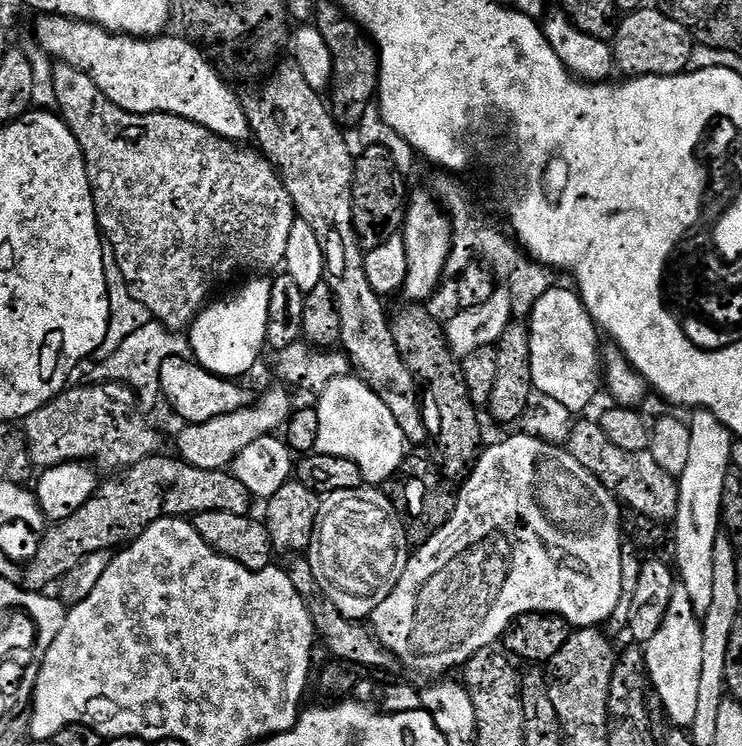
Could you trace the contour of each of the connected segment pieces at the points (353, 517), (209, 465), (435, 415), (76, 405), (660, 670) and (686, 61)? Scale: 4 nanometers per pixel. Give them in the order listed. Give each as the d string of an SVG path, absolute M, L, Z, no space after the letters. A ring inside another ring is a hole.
M361 486L354 490L338 490L323 497L306 559L316 579L318 592L333 604L329 605L339 615L348 620L367 621L372 612L378 610L386 598L390 598L390 590L398 586L398 578L402 578L406 570L409 555L408 532L392 500L379 487Z
M279 387L270 389L254 406L253 404L245 406L234 413L210 418L206 422L185 423L180 437L176 440L177 450L175 449L175 451L178 453L179 459L184 460L187 464L198 466L202 470L227 469L231 465L232 459L238 454L242 454L242 450L246 450L246 446L250 446L250 442L254 442L260 436L279 433L287 425L294 411L291 396L293 393L287 387Z
M420 302L413 303L412 308L391 317L394 342L402 354L402 362L410 366L410 374L414 374L417 385L422 386L422 407L424 410L424 425L428 431L429 441L436 443L434 463L440 473L449 482L463 482L467 480L473 468L480 460L482 443L480 444L480 420L476 417L477 405L472 403L470 390L466 390L466 378L461 361L452 353L448 345L448 333L443 323L439 324Z
M91 382L85 385L85 388L69 387L34 414L24 417L22 431L28 440L28 453L37 469L95 462L101 469L127 470L147 456L157 455L156 432L148 425L149 417L141 411L137 395L129 387Z
M678 586L672 591L670 606L664 615L664 621L660 623L658 634L654 638L646 641L644 648L644 661L648 667L648 678L651 687L660 695L660 700L664 703L664 712L673 720L675 727L680 730L691 729L694 716L698 711L698 682L702 678L702 632L704 625L701 617L690 606L690 594L686 594L683 586Z
M645 6L629 12L619 21L616 39L611 41L614 64L628 78L638 76L678 76L692 63L694 37L674 22L672 16L662 14L655 6Z

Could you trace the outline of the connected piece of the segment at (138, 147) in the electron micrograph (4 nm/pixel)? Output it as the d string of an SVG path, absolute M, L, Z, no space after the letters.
M57 63L52 73L56 108L70 126L74 138L78 138L88 167L88 177L92 183L92 197L96 207L96 221L100 223L103 239L113 248L114 258L117 260L118 269L122 272L122 278L128 284L129 293L146 306L153 321L160 321L165 327L173 330L187 329L209 303L213 295L212 283L215 280L224 280L235 272L252 271L252 274L268 274L271 268L279 269L283 265L286 258L286 244L290 242L290 230L298 217L290 194L284 188L284 181L280 179L272 163L259 151L247 152L239 143L223 140L221 136L214 135L201 124L195 124L181 116L171 116L165 112L143 116L122 110L114 102L110 102L106 94L102 94L102 90L92 81L90 74L69 64Z

